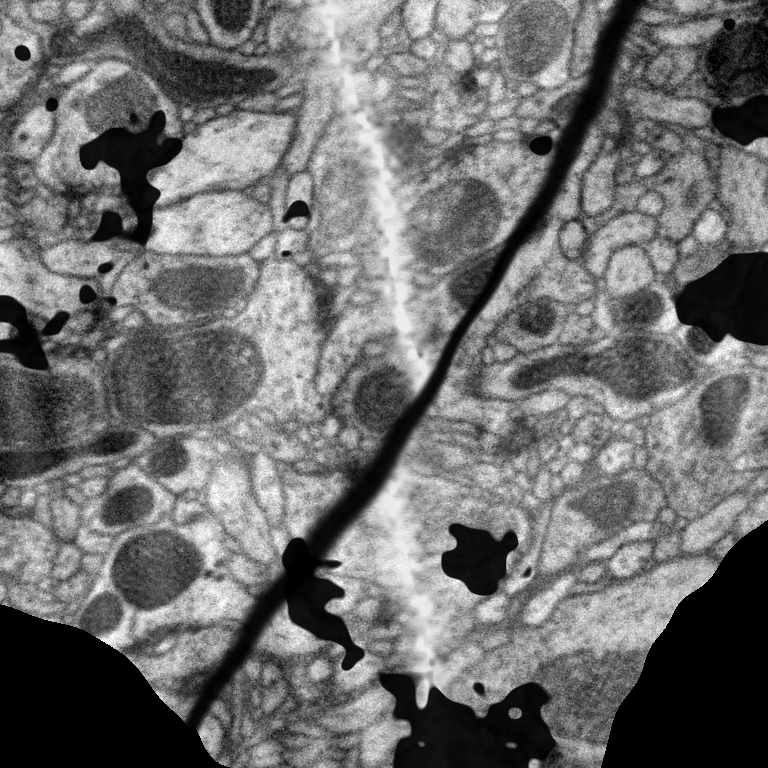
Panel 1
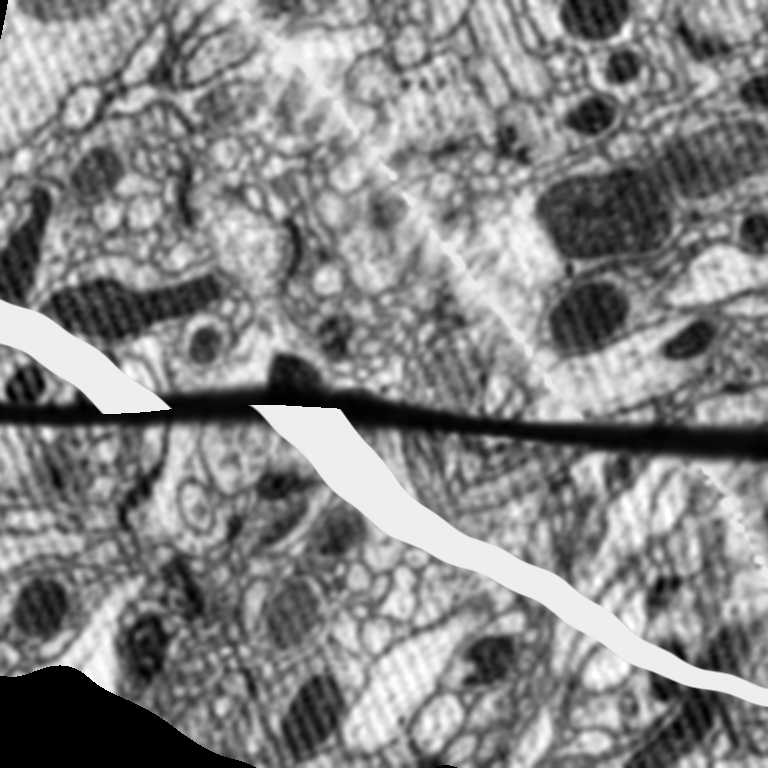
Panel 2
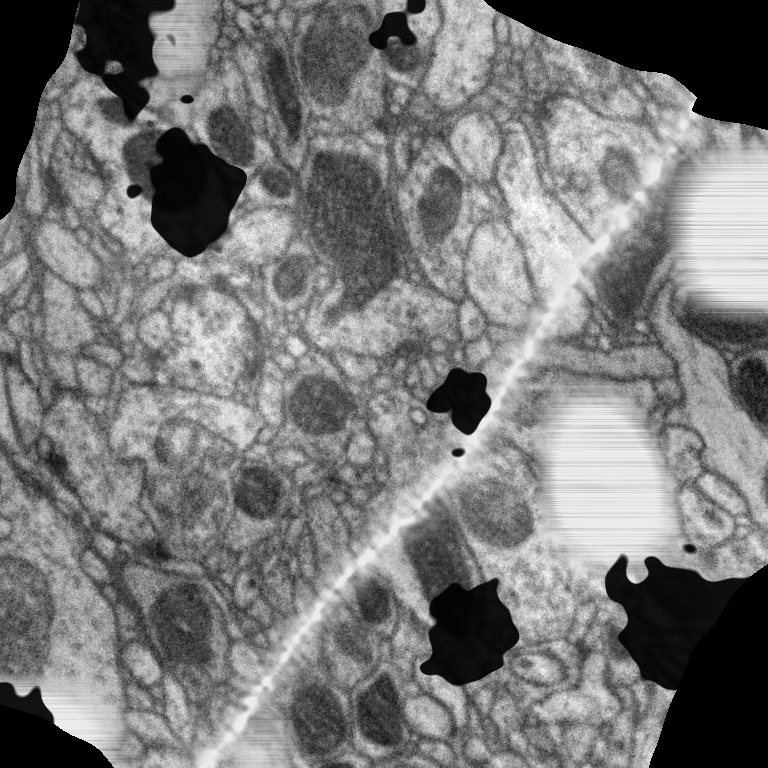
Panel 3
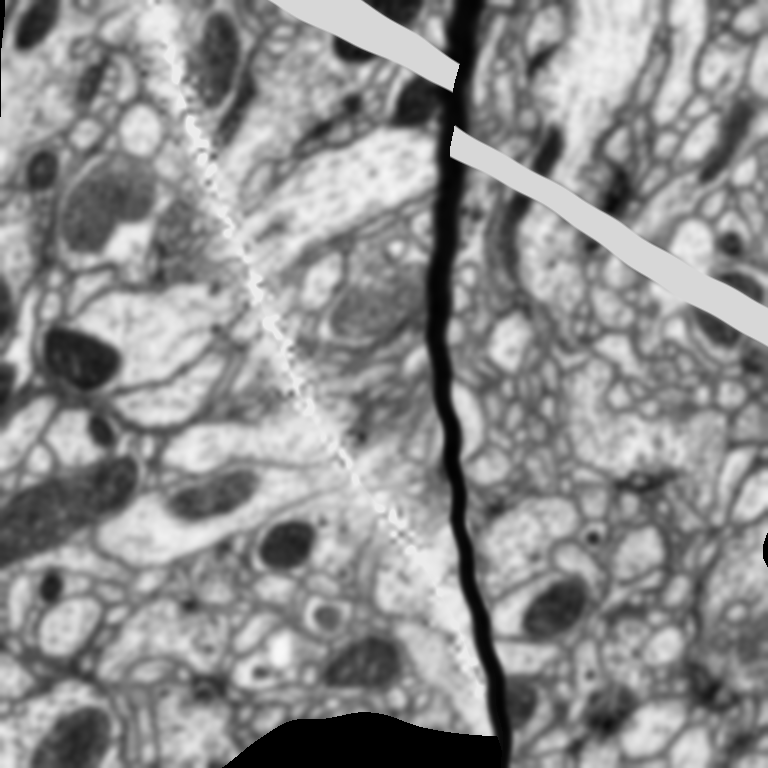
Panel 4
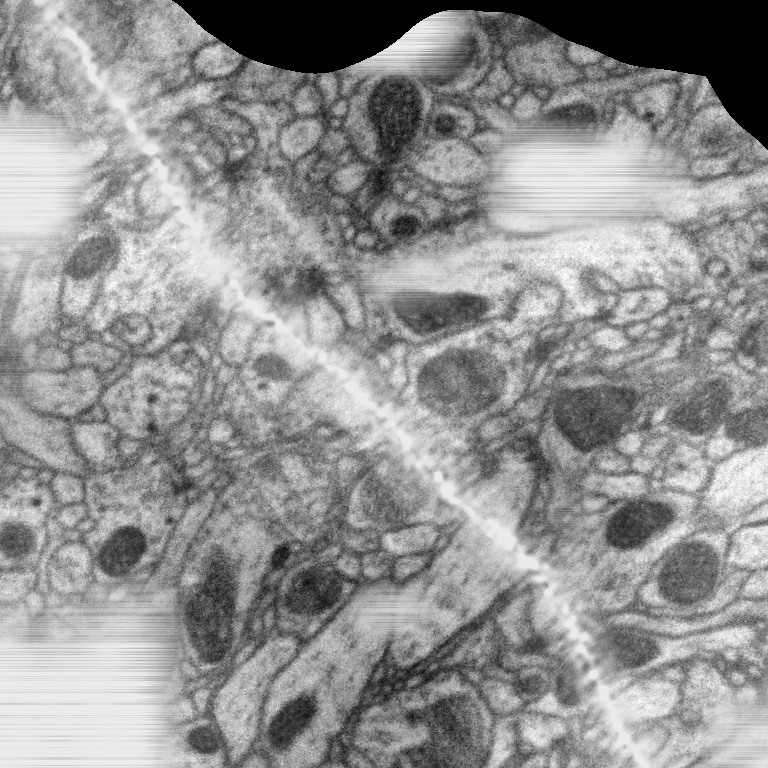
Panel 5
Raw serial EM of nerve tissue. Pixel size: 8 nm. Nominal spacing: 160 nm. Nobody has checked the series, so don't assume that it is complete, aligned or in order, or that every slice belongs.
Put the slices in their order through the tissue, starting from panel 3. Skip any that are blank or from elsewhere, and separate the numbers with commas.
3, 1, 2, 5, 4

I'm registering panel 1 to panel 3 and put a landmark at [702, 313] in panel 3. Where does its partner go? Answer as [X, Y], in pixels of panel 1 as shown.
[228, 0]

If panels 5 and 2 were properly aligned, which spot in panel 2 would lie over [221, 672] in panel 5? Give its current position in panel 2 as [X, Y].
[684, 243]

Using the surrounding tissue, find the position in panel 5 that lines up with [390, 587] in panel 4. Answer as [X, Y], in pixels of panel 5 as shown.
[81, 445]

